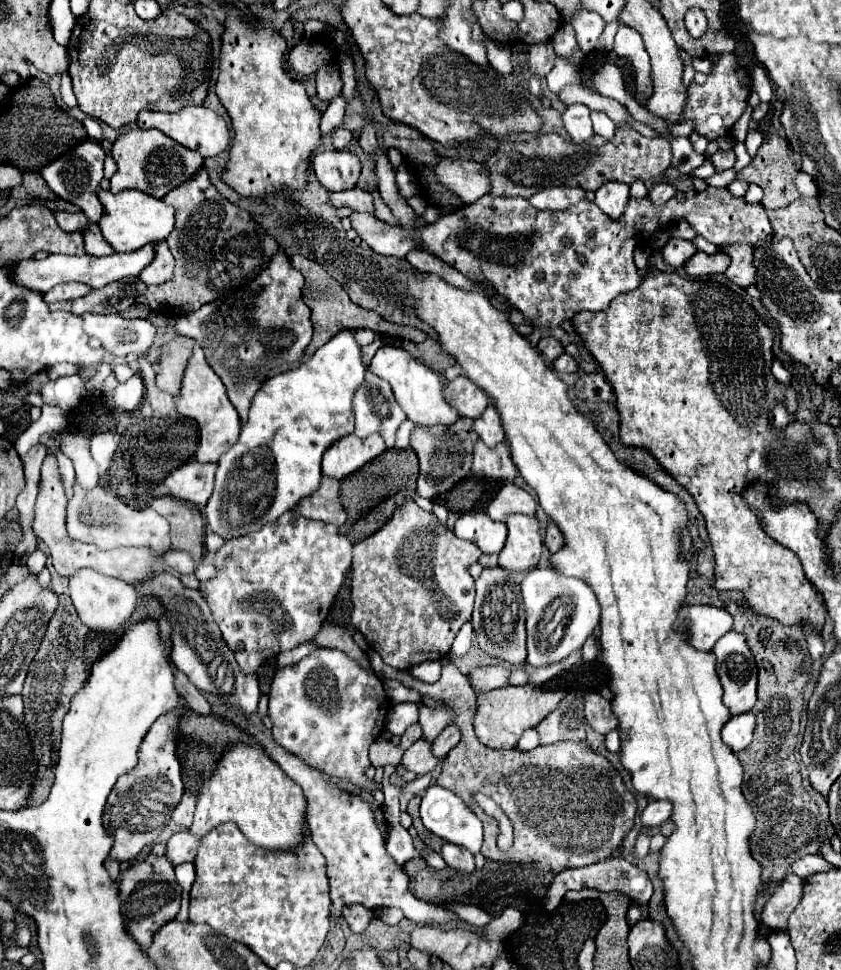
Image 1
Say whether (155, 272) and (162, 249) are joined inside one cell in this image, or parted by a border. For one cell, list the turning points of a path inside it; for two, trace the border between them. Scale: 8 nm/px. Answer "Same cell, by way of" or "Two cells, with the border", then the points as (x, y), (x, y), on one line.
Same cell, by way of (160, 261)

